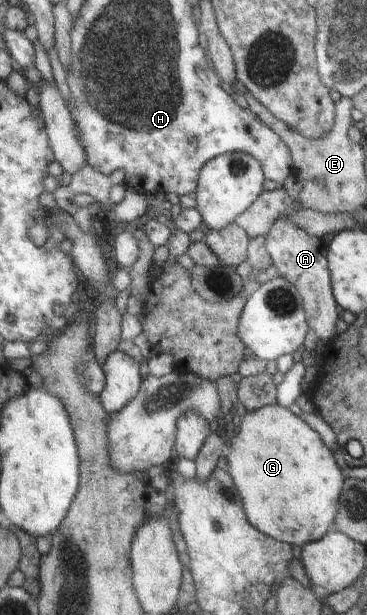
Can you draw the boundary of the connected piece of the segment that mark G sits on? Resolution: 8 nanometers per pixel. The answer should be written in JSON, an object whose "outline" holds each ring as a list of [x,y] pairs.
{"outline":[[[277,403],[247,411],[236,419],[235,436],[229,442],[226,459],[242,502],[247,502],[247,518],[263,534],[287,544],[306,545],[335,531],[339,492],[347,474],[335,458],[335,450],[323,442],[323,434],[290,410]]]}

